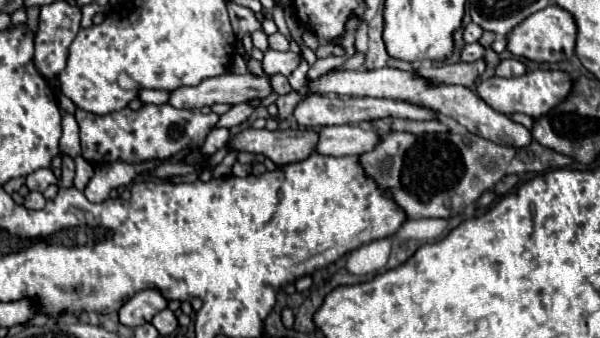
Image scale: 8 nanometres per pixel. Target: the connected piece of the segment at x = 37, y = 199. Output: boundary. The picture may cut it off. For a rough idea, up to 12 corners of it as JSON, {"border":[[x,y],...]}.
{"border":[[39,191],[25,197],[27,209],[43,209],[45,197]]}

